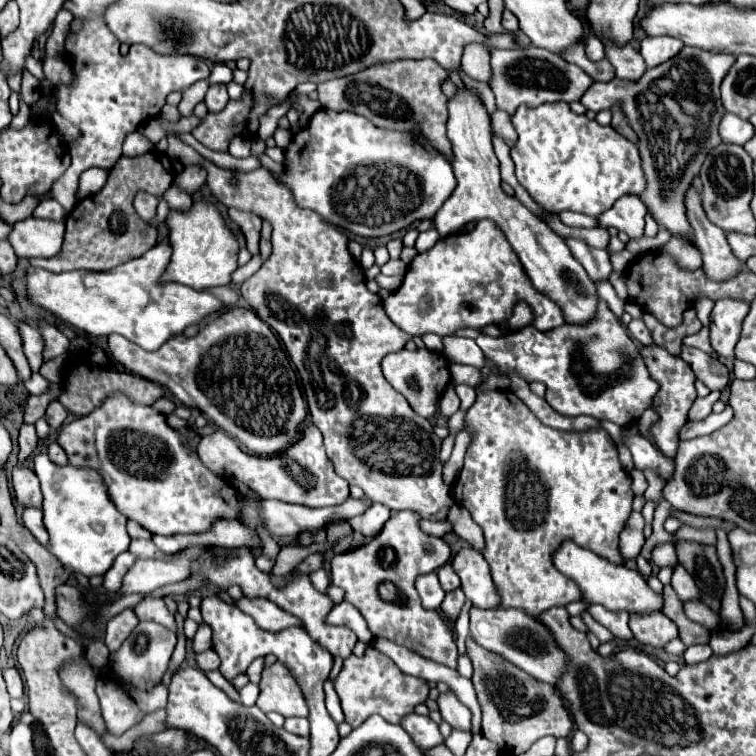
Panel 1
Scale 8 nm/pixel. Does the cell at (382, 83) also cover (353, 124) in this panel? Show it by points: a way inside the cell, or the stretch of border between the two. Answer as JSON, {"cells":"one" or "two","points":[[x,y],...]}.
{"cells":"two","points":[[322,108],[332,109],[333,111],[352,111],[367,118],[373,125],[382,128],[407,130],[410,132],[418,129],[424,139]]}

